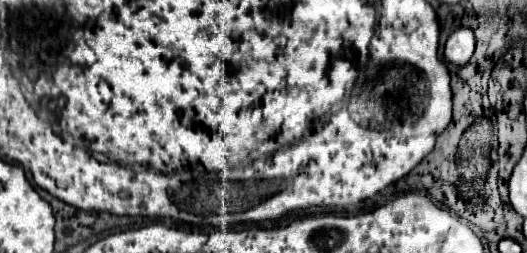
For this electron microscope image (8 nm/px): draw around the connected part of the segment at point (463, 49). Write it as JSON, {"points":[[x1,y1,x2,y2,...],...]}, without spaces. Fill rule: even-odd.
{"points":[[460,28,460,30,452,32,452,36,448,38,446,48,444,48,444,58,446,58,450,64,466,66,468,60,472,58,474,44,476,44,476,40,474,40,472,30]]}

